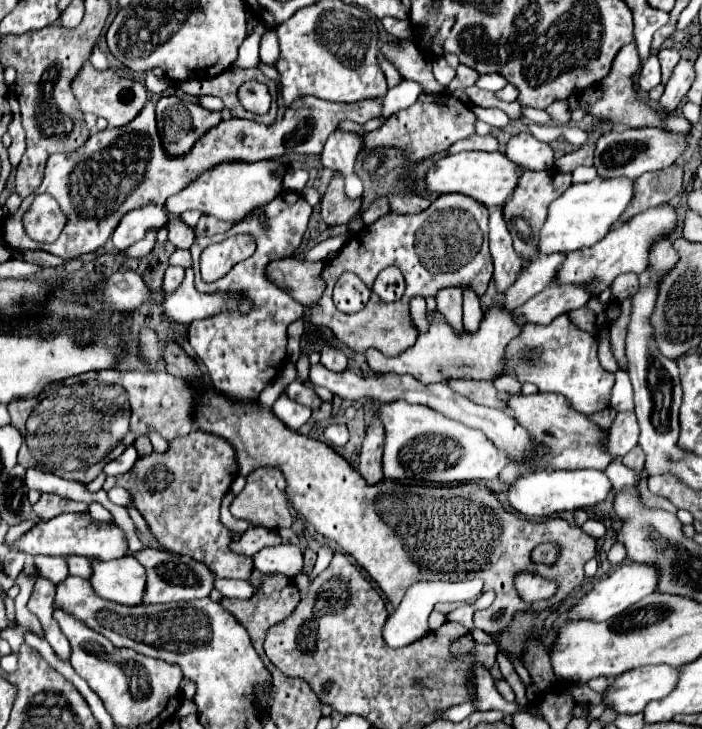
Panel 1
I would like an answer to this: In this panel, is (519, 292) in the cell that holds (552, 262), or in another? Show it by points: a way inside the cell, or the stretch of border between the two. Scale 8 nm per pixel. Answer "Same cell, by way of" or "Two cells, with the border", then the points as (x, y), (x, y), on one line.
Same cell, by way of (533, 277)

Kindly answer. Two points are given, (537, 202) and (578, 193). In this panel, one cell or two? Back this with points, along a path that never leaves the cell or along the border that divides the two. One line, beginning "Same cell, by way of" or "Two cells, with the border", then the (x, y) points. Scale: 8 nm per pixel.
Two cells, with the border (538, 254), (539, 232), (547, 219), (548, 207), (551, 205), (551, 202), (559, 198), (572, 185)

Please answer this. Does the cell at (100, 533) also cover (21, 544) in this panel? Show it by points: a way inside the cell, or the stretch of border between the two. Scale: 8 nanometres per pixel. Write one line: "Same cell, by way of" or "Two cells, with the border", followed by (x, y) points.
Same cell, by way of (89, 544)

